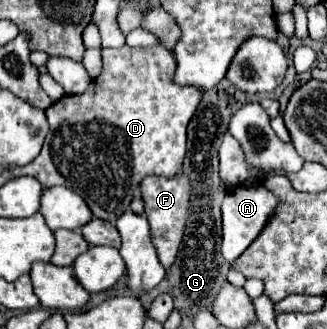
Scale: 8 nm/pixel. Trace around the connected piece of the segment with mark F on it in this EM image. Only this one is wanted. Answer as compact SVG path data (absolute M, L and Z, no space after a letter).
M184 172L176 174L174 178L150 176L150 178L144 178L140 182L140 190L142 190L144 212L146 212L146 218L150 222L154 246L158 250L160 262L164 264L164 268L168 268L172 264L172 260L176 258L176 252L180 248L184 230L186 230L188 206L190 206L190 198L192 198L192 182L188 176L184 176Z

